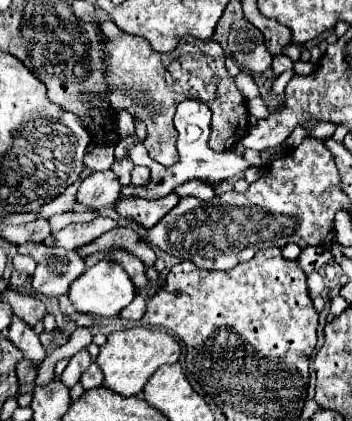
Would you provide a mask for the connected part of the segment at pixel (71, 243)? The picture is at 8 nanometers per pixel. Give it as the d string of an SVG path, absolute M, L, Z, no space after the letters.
M99 217L91 223L69 223L67 227L63 227L57 233L51 233L45 239L45 245L57 245L57 247L65 247L65 249L79 249L91 241L95 241L97 237L105 235L107 231L119 227L115 219L109 217Z

